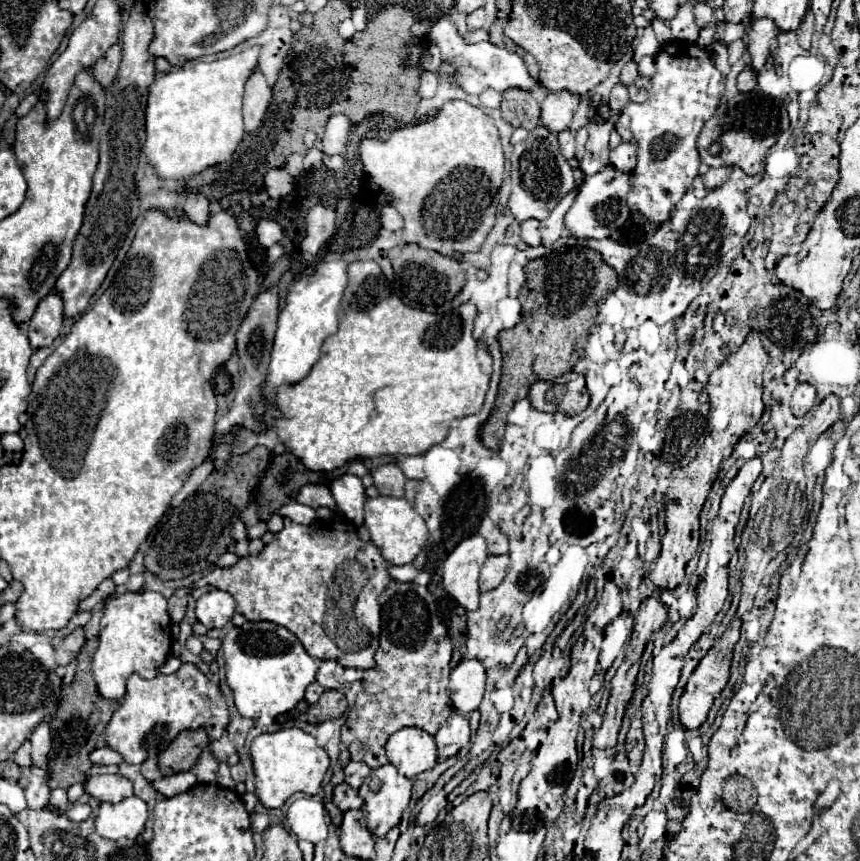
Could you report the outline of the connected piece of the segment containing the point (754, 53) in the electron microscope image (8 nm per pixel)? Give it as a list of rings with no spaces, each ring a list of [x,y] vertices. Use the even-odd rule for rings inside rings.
[[[761,18],[757,22],[753,22],[749,34],[747,34],[747,54],[751,58],[749,66],[759,72],[767,58],[769,58],[769,44],[771,44],[771,38],[777,34],[777,26],[773,24],[773,20],[769,18]]]

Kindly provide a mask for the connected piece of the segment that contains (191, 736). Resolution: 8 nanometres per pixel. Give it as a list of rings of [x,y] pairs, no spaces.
[[[203,728],[181,732],[167,746],[167,750],[159,754],[161,774],[175,774],[175,772],[189,770],[197,762],[199,754],[203,754],[207,744],[209,744],[209,738]]]

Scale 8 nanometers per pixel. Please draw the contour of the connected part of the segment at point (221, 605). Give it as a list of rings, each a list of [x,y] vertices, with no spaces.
[[[225,590],[205,592],[197,600],[197,620],[207,628],[223,628],[235,614],[235,600]]]

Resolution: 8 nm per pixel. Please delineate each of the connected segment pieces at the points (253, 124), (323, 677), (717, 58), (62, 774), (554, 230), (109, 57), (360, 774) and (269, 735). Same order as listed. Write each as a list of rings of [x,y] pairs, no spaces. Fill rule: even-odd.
[[[257,66],[245,84],[245,100],[243,100],[245,132],[253,132],[261,124],[261,120],[267,112],[269,100],[271,100],[271,88],[269,88],[261,68]]]
[[[323,660],[319,670],[317,670],[317,682],[323,688],[335,688],[335,690],[345,690],[347,682],[343,678],[345,668],[339,666],[339,662],[335,660]]]
[[[711,42],[711,44],[707,46],[707,50],[711,50],[711,58],[713,58],[713,62],[715,62],[717,70],[719,70],[723,76],[727,76],[727,74],[729,74],[727,44],[723,44],[723,42]]]
[[[89,638],[77,656],[77,672],[69,688],[63,690],[63,698],[57,706],[53,720],[53,746],[47,756],[47,784],[49,788],[69,788],[71,784],[83,782],[87,778],[87,770],[91,768],[89,752],[105,746],[105,726],[117,710],[117,700],[103,700],[97,692],[91,674],[91,656],[97,648],[97,638]]]
[[[571,190],[549,214],[549,218],[545,218],[541,222],[541,238],[543,238],[543,246],[551,246],[555,240],[559,240],[565,232],[565,224],[563,224],[563,216],[567,214],[567,210],[571,208],[573,200],[577,196],[577,190]]]
[[[115,44],[115,46],[111,46],[111,48],[107,50],[107,54],[105,54],[103,58],[99,58],[99,62],[91,68],[91,70],[93,70],[93,78],[95,78],[103,88],[107,88],[107,86],[113,82],[117,70],[119,70],[119,64],[121,64],[121,46]]]
[[[349,762],[345,768],[345,782],[351,786],[351,788],[359,788],[365,778],[371,774],[371,768],[365,764],[365,762]]]
[[[285,728],[279,732],[263,732],[251,742],[253,782],[255,794],[265,808],[281,808],[285,800],[297,792],[317,794],[321,780],[329,768],[327,752],[317,746],[315,738],[299,728]]]

